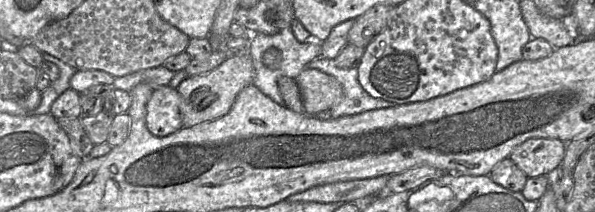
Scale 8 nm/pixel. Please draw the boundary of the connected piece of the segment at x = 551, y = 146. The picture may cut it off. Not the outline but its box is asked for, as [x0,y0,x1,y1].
[509,138,566,179]

